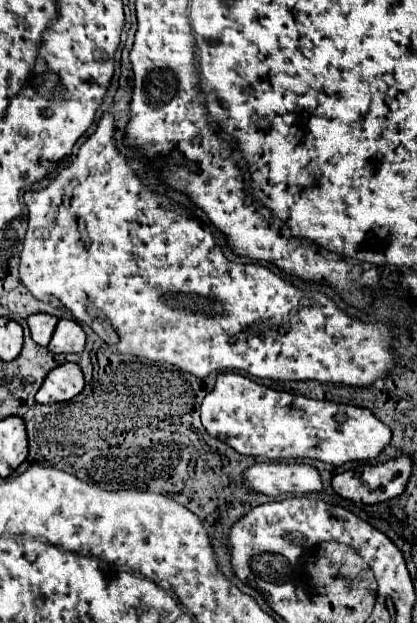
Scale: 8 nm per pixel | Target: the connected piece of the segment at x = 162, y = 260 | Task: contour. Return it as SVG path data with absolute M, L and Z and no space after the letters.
M105 113L103 119L97 125L97 131L79 147L77 159L61 171L45 189L41 191L27 191L25 193L25 205L29 209L29 229L27 237L23 243L21 251L21 265L19 265L19 277L23 285L33 293L35 299L43 303L59 301L63 307L71 311L71 315L77 321L87 323L107 345L115 347L119 353L131 353L143 359L151 361L167 361L173 363L175 367L193 373L199 379L205 379L213 371L247 371L255 377L261 379L279 379L279 381L305 381L305 379L315 379L321 383L339 383L339 385L349 385L349 387L363 387L363 385L373 385L379 377L385 377L389 369L393 367L393 351L391 351L391 329L383 321L365 325L347 315L337 305L323 293L317 291L301 291L293 287L289 281L283 281L277 277L273 271L267 267L255 267L255 265L241 265L227 261L223 255L221 247L213 239L211 231L207 225L195 221L193 217L181 213L179 205L171 205L171 199L165 195L157 195L149 191L141 179L129 169L125 157L117 151L115 141L113 141L113 115Z

